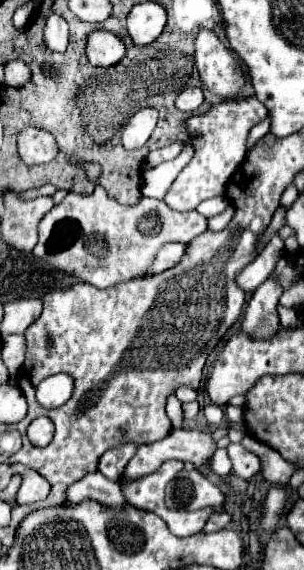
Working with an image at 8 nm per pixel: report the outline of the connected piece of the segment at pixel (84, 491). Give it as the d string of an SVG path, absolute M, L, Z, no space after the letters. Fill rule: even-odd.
M90 472L86 474L80 482L74 482L68 486L66 490L68 502L76 504L82 500L98 500L106 506L122 506L124 504L124 494L120 490L120 482L112 482L108 478L104 478L100 472Z

